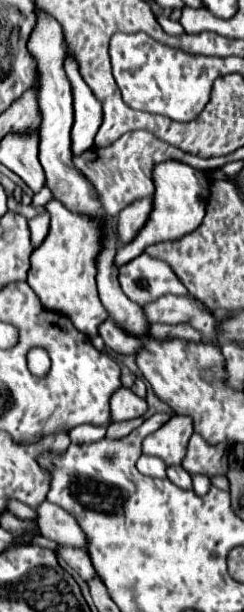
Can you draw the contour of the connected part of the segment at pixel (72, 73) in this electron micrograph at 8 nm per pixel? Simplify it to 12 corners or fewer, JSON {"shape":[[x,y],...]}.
{"shape":[[65,57],[73,87],[73,153],[91,149],[101,125],[101,103],[85,85],[79,63]]}

